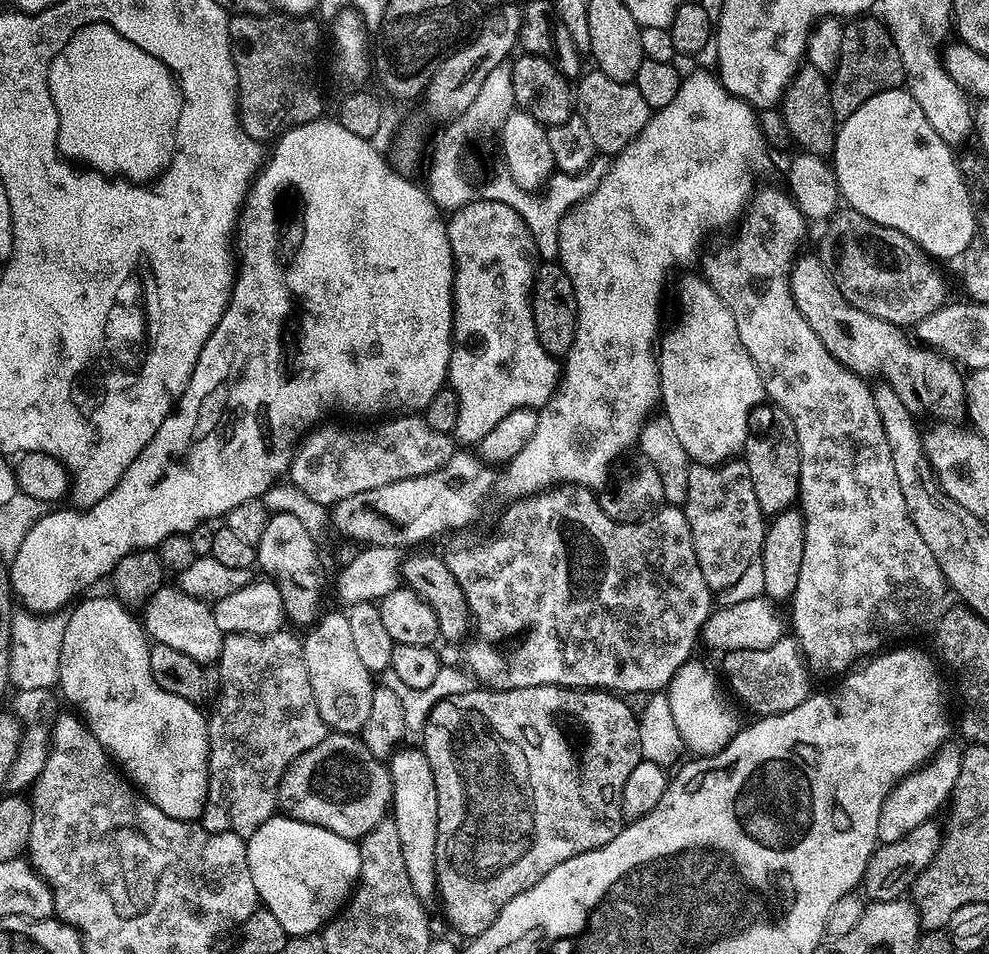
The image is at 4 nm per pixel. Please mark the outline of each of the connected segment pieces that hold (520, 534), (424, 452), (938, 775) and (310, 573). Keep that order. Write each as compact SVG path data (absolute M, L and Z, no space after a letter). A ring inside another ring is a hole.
M557 484L553 487L543 489L531 494L521 495L520 500L516 500L504 513L500 516L500 525L496 528L496 537L493 540L480 540L477 544L460 544L457 548L452 548L449 552L443 553L446 566L450 570L450 574L454 576L466 602L468 603L468 614L470 617L470 635L467 637L468 645L464 648L464 660L467 671L474 677L477 685L490 688L494 692L502 690L518 690L526 686L542 686L543 684L559 684L561 688L582 688L585 690L607 690L613 694L628 694L624 692L644 692L643 694L656 694L661 690L667 689L668 683L674 678L676 671L683 664L689 663L693 659L692 651L696 648L696 639L701 639L704 624L708 617L714 611L712 598L714 592L708 588L706 581L702 578L702 569L698 566L698 558L695 557L694 542L691 538L690 522L687 521L683 507L680 506L661 506L652 513L646 520L639 520L636 524L623 524L622 522L614 522L610 518L610 514L606 514L602 510L597 493L591 488L584 488L581 484Z
M400 414L369 424L369 428L347 428L324 422L313 427L295 449L290 483L306 498L331 506L350 494L362 494L362 490L374 490L380 484L428 475L452 457L453 437L436 430L423 415Z
M952 747L942 748L924 768L901 780L888 796L882 808L882 818L878 820L878 841L881 845L894 844L906 838L914 826L922 826L922 822L933 819L937 815L935 812L944 803L949 803L960 773L961 749Z
M274 512L268 517L266 530L262 530L262 538L255 544L256 564L264 571L261 573L265 577L271 578L276 587L280 589L285 617L289 621L293 620L296 624L304 624L303 626L311 625L317 619L316 607L320 604L320 576L316 573L316 567L319 566L320 560L316 557L316 546L312 540L314 540L314 533L306 530L306 526L302 526L302 521L294 518L294 514Z

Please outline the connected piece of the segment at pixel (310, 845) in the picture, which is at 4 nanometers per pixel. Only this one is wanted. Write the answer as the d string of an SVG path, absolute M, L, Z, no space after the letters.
M277 814L262 822L262 826L247 837L246 843L250 878L254 878L254 890L258 890L260 904L274 914L274 918L278 918L282 930L286 930L289 936L305 936L323 929L345 907L360 878L359 843L310 822L298 822L289 816Z

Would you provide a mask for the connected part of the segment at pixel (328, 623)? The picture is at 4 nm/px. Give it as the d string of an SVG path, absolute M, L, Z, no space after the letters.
M341 611L328 612L323 616L324 613L302 636L306 674L310 674L310 690L314 690L314 702L318 702L318 714L322 714L322 722L332 732L356 734L370 714L374 676L358 659L347 615Z

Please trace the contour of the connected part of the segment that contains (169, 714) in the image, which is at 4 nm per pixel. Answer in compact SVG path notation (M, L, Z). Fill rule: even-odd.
M108 595L109 597L91 596L84 598L89 598L89 600L81 599L67 613L69 616L66 616L64 620L64 637L62 638L62 654L60 655L59 695L65 701L68 699L77 708L73 709L78 713L80 719L88 725L88 729L92 731L94 738L98 738L100 745L106 749L108 755L118 765L119 771L139 789L151 804L158 806L158 810L162 810L162 814L170 814L170 818L178 818L189 822L199 821L204 812L204 799L208 789L208 722L205 713L203 711L200 713L201 709L197 705L186 702L186 698L178 698L178 694L170 694L166 690L162 690L162 686L158 686L158 682L154 682L154 674L150 674L150 640L144 631L143 623L137 617L135 620L128 613L131 611L111 595Z

